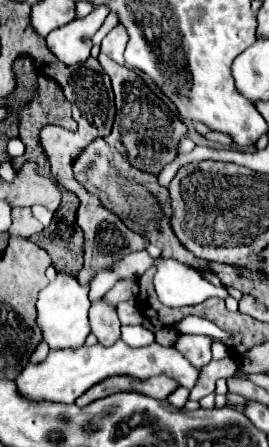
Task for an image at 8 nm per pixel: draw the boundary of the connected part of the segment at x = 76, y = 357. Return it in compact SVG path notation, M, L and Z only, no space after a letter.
M122 340L114 342L112 346L80 346L78 350L50 350L46 360L38 364L26 364L26 368L18 374L16 378L16 390L22 398L30 402L64 402L72 404L78 396L82 396L92 384L104 380L104 376L114 376L114 374L130 374L134 378L146 380L158 374L166 374L174 380L178 380L182 386L192 388L198 378L198 370L180 356L180 352L172 348L164 348L160 344L150 344L142 348L132 348L124 344Z

